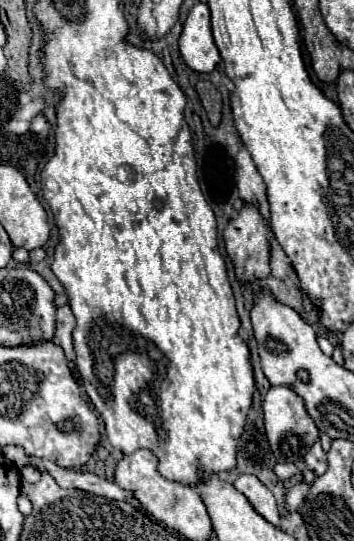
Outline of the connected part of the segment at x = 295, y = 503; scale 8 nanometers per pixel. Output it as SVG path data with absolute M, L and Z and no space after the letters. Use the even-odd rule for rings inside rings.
M296 483L296 485L292 485L292 487L286 491L286 495L284 495L284 511L286 511L286 513L298 511L298 507L302 505L308 489L310 489L310 485L306 485L306 483Z

